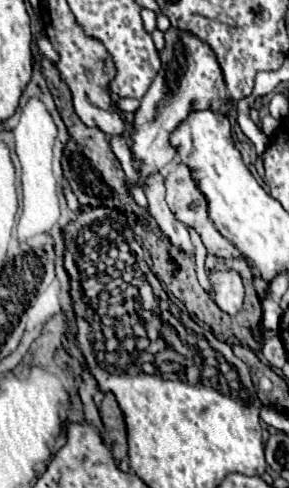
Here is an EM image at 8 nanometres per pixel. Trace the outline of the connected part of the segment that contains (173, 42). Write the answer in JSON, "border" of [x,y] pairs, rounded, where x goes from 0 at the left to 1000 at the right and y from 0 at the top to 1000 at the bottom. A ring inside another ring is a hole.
{"border":[[[585,59],[571,68],[571,100],[557,109],[557,145],[522,170],[516,186],[488,203],[488,219],[467,232],[467,273],[453,285],[460,305],[460,342],[481,355],[481,379],[495,383],[495,363],[509,355],[557,350],[599,322],[606,305],[578,297],[578,281],[633,240],[661,227],[661,215],[689,215],[689,223],[730,219],[730,211],[779,203],[785,178],[772,166],[765,137],[737,113],[737,105],[654,68],[619,68],[612,59]]]}

